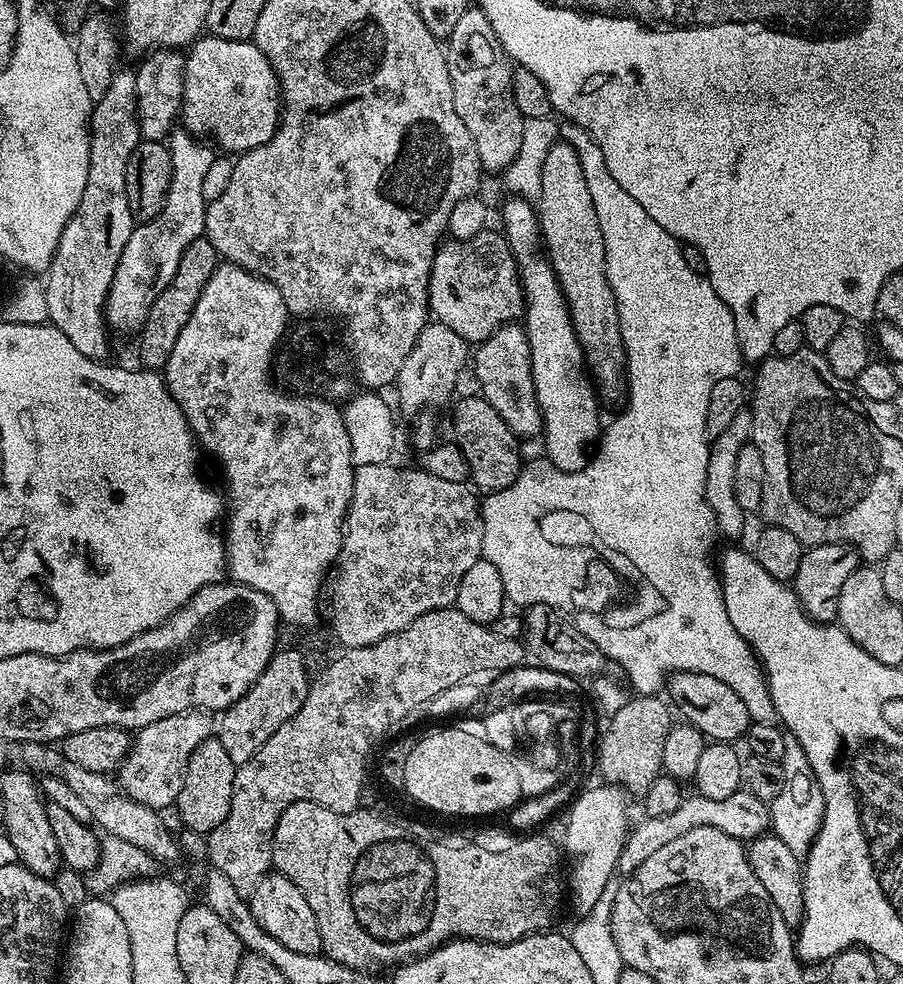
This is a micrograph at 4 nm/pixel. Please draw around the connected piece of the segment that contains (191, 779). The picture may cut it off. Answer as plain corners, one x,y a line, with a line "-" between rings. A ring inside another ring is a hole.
209,738
201,742
198,750
190,754
190,762
186,766
186,778
182,782
182,790
174,805
174,812
192,832
207,834
214,831
230,814
230,802
234,794
234,778
237,765
230,762
226,749
218,738

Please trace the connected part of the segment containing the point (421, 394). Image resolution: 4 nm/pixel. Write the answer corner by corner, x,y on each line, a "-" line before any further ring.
430,322
422,330
414,350
406,354
406,362
402,362
402,370
398,370
394,381
396,396
400,399
400,404
411,414
420,414
425,410
432,410
435,404
440,404
456,388
456,383
460,380
460,371
466,368
470,360
470,345
468,341
462,339
458,334
454,334
452,328
446,328
439,322

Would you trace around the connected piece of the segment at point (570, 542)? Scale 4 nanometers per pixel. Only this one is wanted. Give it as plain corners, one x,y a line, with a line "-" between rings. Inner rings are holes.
567,122
559,125
559,139
565,144
574,146
574,150
578,154
578,162
582,165
582,174
586,178
586,186
590,190
590,199
594,201
594,210
598,214
598,222
602,226
602,242
606,250
606,278
614,290
614,302
618,306
618,322
628,363
626,403
623,405
623,407
625,406
624,413
617,420
612,420
609,424
607,421
588,463
579,468
577,472
558,470
547,458
532,460
529,464
527,461
521,467
518,478
509,488
487,493
483,497
480,506
480,517
484,523
483,559
489,560
498,568
498,573
502,576
504,595
511,603
513,600
514,603
521,604
521,606
545,604
554,606
567,614
572,623
576,625
576,629
587,640
594,642
594,646
598,646
598,650
602,650
605,658
611,663
613,660
628,675
633,693
642,696
659,693
665,687
666,674
701,672
710,674
710,678
718,678
718,682
726,682
726,686
730,686
730,690
734,690
734,694
738,694
738,698
742,698
742,702
746,702
746,710
751,714
753,721
772,720
774,709
762,665
754,649
738,634
738,630
734,630
734,626
726,614
724,589
720,586
717,565
714,560
711,560
712,543
718,540
718,529
714,514
704,497
710,447
710,437
706,430
706,410
710,406
710,390
714,390
714,382
737,375
741,371
740,364
742,365
738,334
734,330
734,314
730,314
726,302
722,302
722,298
718,298
707,275
694,274
694,270
690,270
690,266
686,266
686,258
682,258
681,241
675,240
666,230
662,230
662,226
658,226
658,222
654,222
654,218
650,218
650,214
646,214
646,210
642,210
642,206
638,206
638,202
634,202
634,198
630,198
630,194
626,194
626,190
622,190
622,186
618,186
618,182
614,182
610,170
606,170
606,158
598,146
598,142
594,142
594,138
590,138
590,134
586,130
582,130
582,126

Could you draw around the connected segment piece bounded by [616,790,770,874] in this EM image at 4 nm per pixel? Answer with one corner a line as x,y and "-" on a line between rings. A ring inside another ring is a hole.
741,790
730,794
730,798
715,800
699,794
680,800
680,805
672,814
665,816
650,816
641,819
641,824
627,833
624,845
621,846
621,854
616,867
624,874
630,874
655,854
666,842
674,842
682,834
694,830
697,826
714,826
714,830
722,830
722,834
730,834
741,842
751,842
757,836
765,835
770,828
770,808
765,801
760,800
754,794

